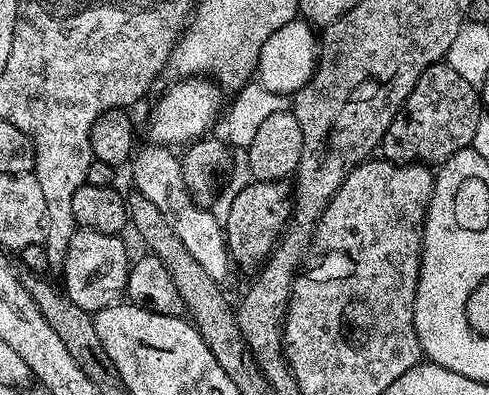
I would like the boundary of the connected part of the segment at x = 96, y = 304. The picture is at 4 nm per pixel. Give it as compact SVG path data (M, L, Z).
M80 227L71 235L71 243L67 247L64 263L59 267L59 273L65 280L65 294L71 299L71 303L79 303L83 311L97 313L100 309L114 304L124 294L131 256L129 257L121 239L111 233L100 233Z

